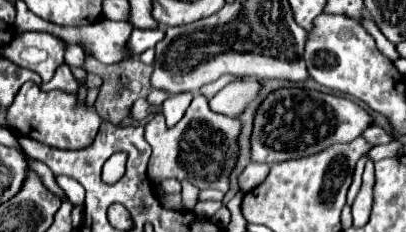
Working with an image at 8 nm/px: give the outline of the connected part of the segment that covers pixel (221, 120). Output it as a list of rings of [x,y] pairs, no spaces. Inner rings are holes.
[[[195,95],[183,121],[175,125],[175,129],[167,129],[165,117],[155,115],[145,125],[145,141],[151,145],[153,155],[149,159],[149,177],[153,183],[161,183],[163,179],[175,177],[177,181],[187,179],[197,189],[229,189],[229,175],[235,167],[239,147],[237,135],[241,131],[241,123],[237,119],[223,117],[219,113],[211,113],[207,97]]]

